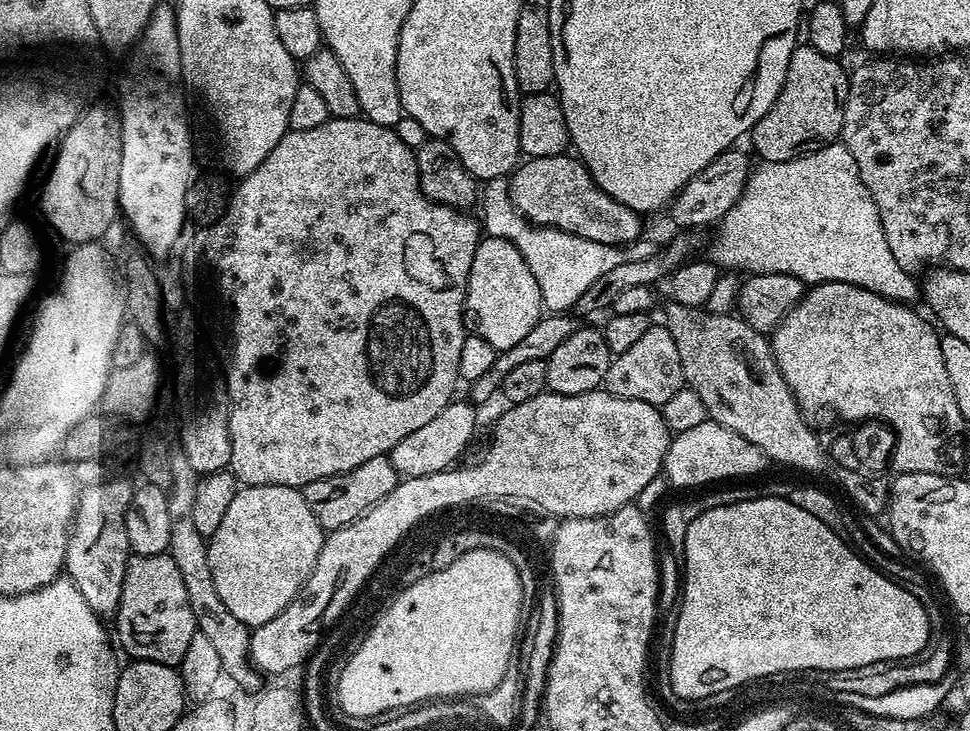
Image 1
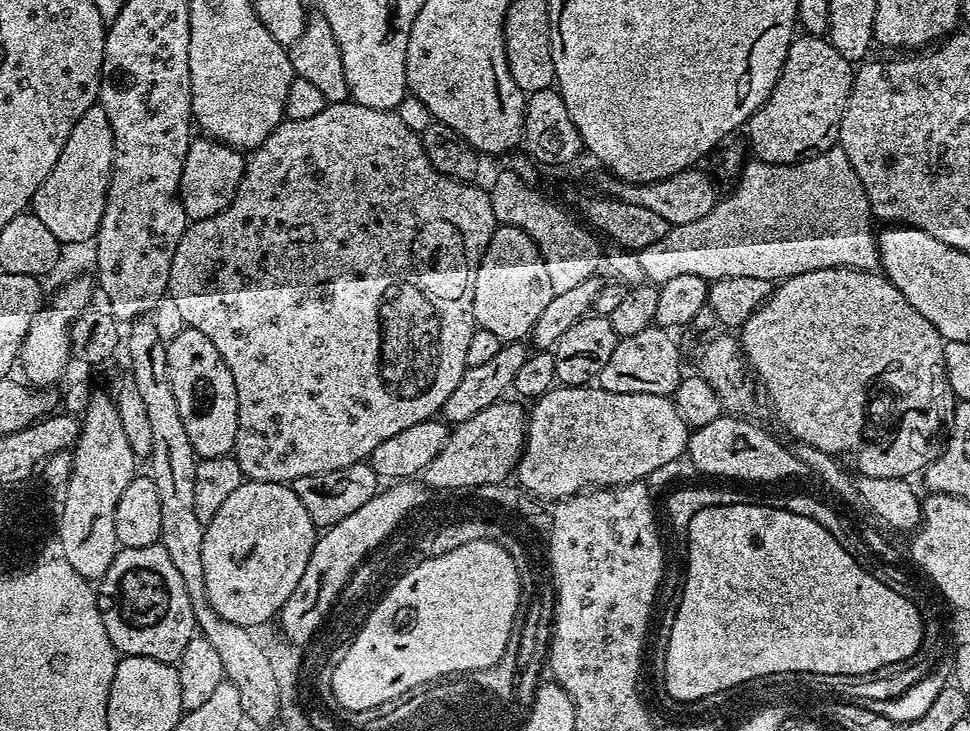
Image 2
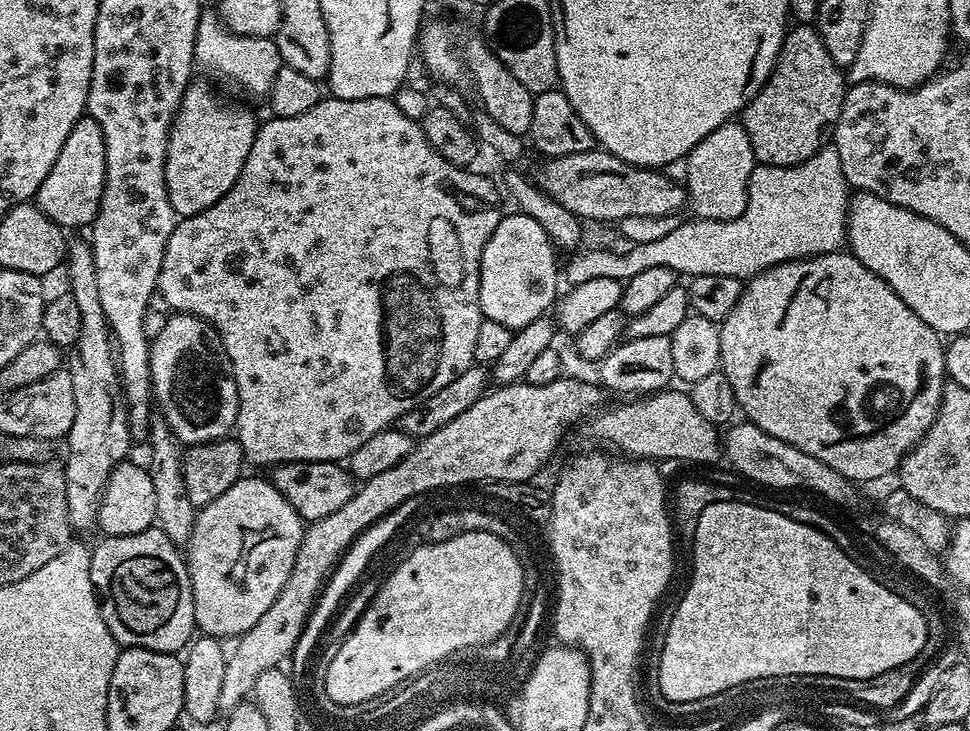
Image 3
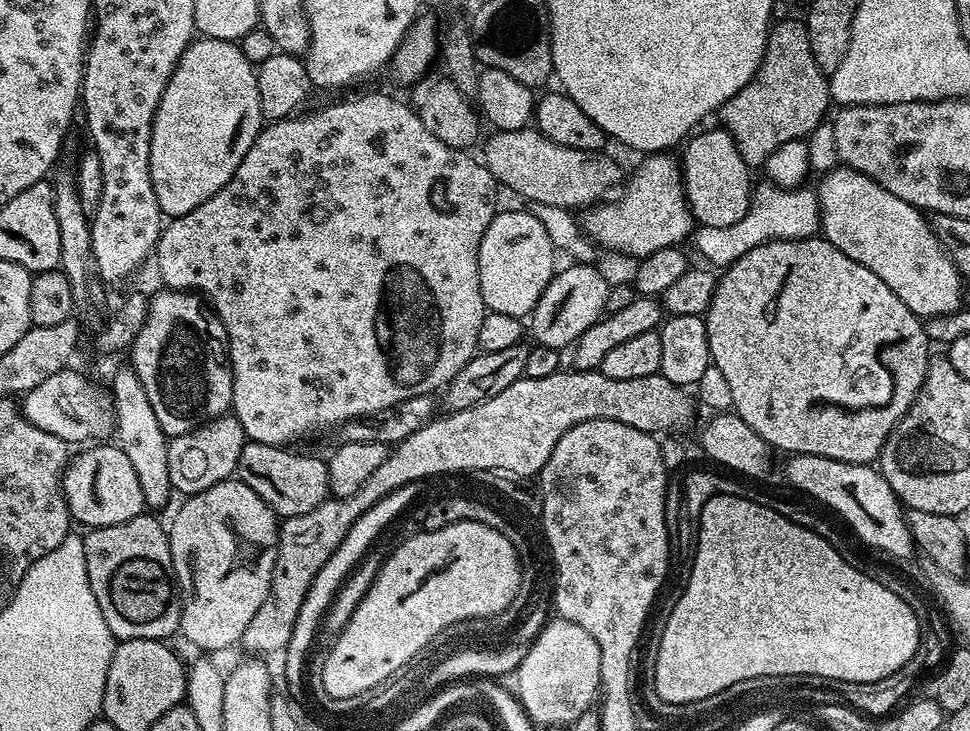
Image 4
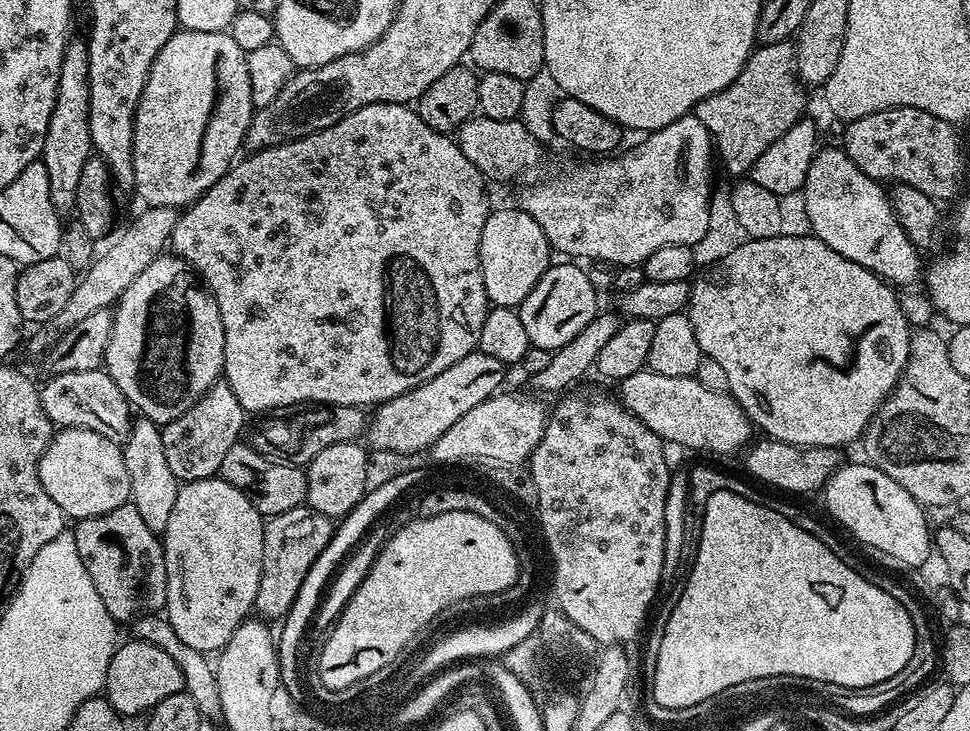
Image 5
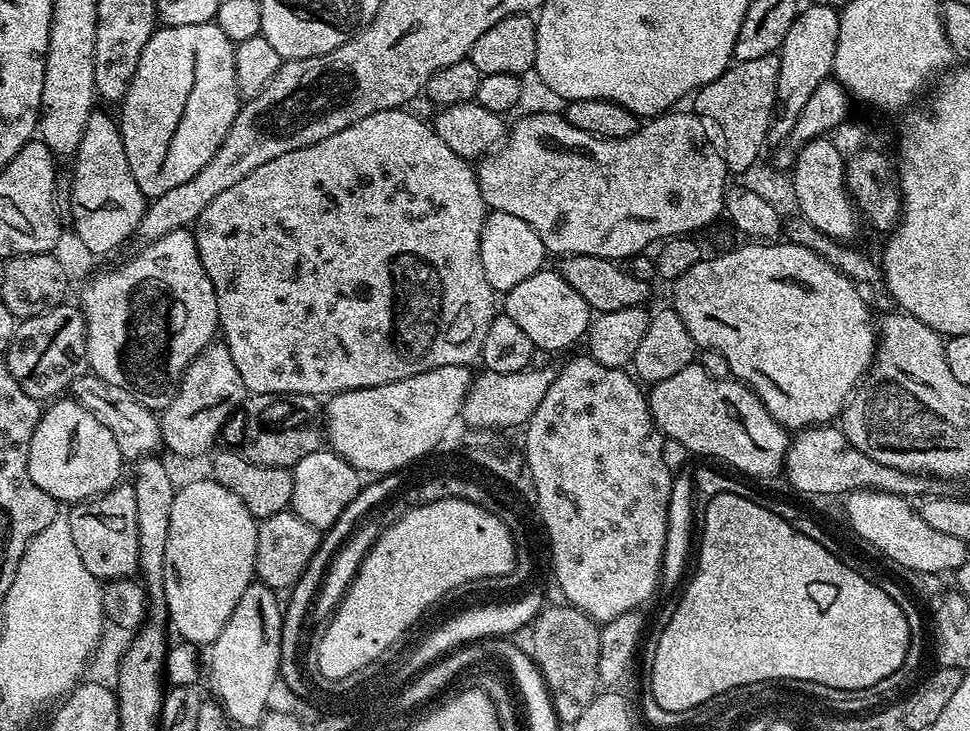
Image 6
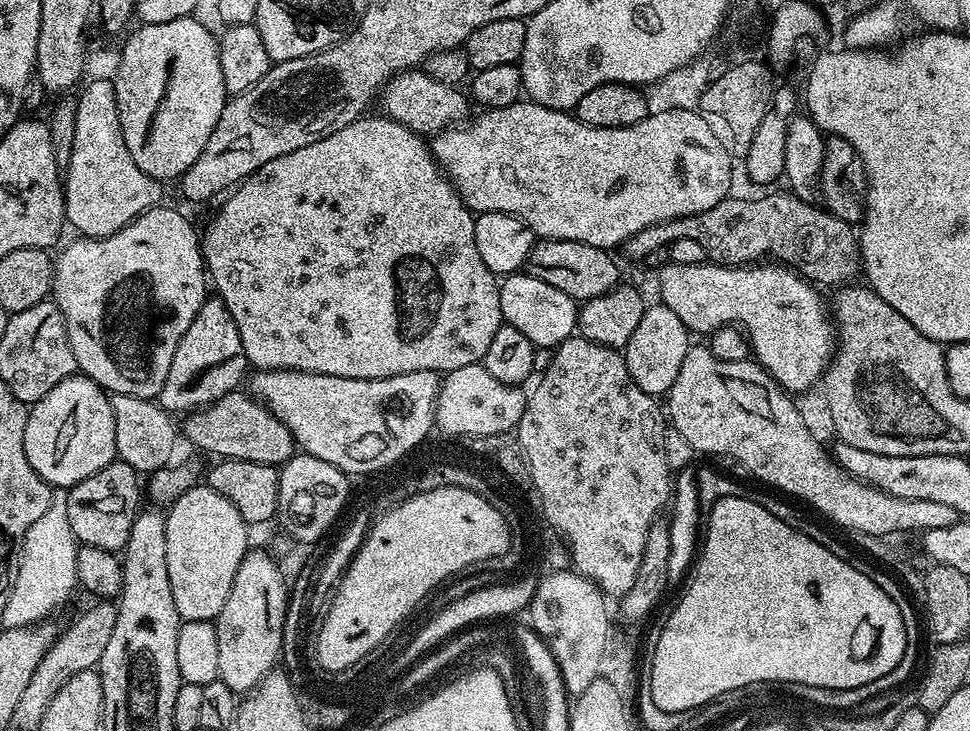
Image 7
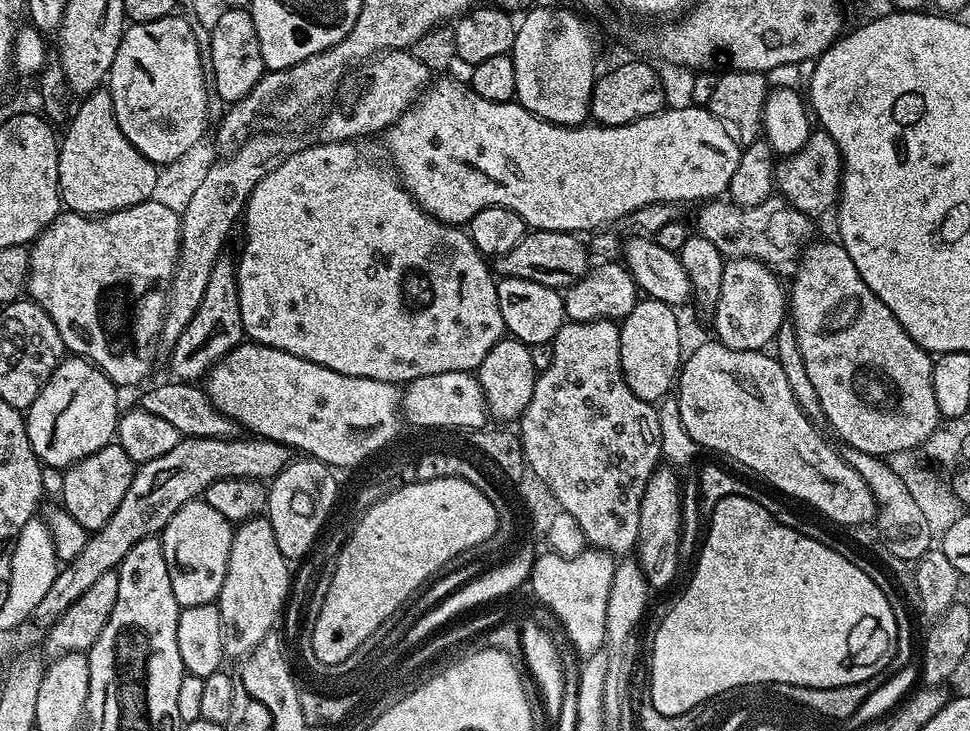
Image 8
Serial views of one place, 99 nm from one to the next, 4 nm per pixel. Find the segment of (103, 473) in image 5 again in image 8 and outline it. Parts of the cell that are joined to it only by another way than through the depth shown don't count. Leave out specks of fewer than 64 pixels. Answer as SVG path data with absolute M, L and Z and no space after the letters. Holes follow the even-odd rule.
M73 355L61 360L54 374L50 374L42 386L38 398L34 398L26 410L30 446L41 465L63 470L102 450L102 446L113 443L122 412L116 392L117 385L110 377L88 360Z

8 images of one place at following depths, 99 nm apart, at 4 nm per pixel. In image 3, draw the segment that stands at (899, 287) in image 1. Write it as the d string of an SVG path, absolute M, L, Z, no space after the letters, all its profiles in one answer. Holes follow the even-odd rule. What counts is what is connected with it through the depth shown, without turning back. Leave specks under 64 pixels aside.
M834 146L819 148L808 160L801 164L792 164L788 168L773 164L757 163L750 174L749 200L746 208L733 221L708 221L697 218L685 219L676 230L654 242L642 242L628 246L625 252L610 252L609 247L597 246L585 252L577 251L568 265L563 265L562 280L568 288L578 286L582 282L590 282L590 278L614 278L618 281L629 280L638 274L638 270L646 270L655 264L664 264L681 277L691 278L702 274L726 274L751 278L775 264L787 260L804 260L807 256L821 256L827 252L838 252L845 247L848 238L848 201L850 185L842 174L842 162L838 158L838 150Z

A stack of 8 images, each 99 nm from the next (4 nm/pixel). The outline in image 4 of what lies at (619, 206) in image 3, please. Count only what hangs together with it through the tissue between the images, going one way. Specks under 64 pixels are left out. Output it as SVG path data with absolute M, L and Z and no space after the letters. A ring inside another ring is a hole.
M532 126L509 132L493 131L491 135L488 141L483 141L482 163L488 167L501 189L509 188L514 195L521 196L524 202L587 210L615 193L626 176L619 162L604 156L603 151L587 152L574 150L570 146L558 146L558 142L550 142L550 138Z

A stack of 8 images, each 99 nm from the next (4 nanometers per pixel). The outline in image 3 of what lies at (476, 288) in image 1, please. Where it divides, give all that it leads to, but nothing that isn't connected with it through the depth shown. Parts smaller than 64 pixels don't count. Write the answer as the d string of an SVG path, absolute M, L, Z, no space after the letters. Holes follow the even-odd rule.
M516 210L512 214L501 215L494 234L490 234L482 250L480 314L483 319L519 330L555 305L558 299L556 283L561 283L562 276L558 264L556 268L557 249L542 226L526 213Z

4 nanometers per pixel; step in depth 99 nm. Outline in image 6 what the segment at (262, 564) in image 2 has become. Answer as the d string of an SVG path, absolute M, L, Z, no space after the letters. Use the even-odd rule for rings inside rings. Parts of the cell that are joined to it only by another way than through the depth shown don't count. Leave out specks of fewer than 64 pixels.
M205 478L205 480L192 480L189 484L180 484L176 490L174 503L170 506L170 535L166 538L166 566L164 567L164 607L166 609L166 620L177 632L181 641L194 644L197 646L210 646L222 634L222 626L230 622L230 614L234 614L234 606L238 606L238 598L246 594L246 590L254 583L256 575L256 551L258 550L258 534L256 517L242 506L242 502L235 494L230 494L226 486L222 486L217 480Z

